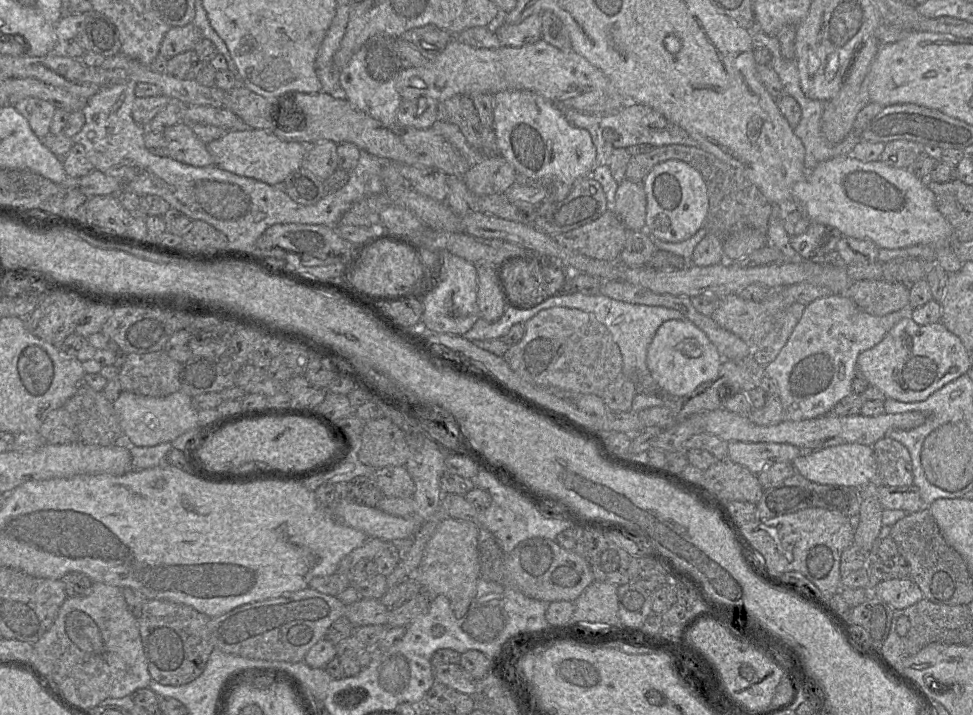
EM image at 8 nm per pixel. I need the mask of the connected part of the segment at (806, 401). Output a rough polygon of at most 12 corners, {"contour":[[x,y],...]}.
{"contour":[[808,303],[764,367],[784,419],[831,413],[905,315]]}

